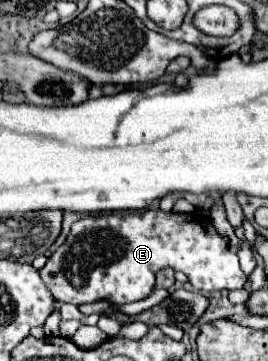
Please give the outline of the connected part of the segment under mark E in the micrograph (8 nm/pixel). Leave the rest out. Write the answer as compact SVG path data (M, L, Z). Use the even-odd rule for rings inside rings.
M162 210L84 216L72 224L66 242L54 250L40 276L58 302L80 306L110 300L122 306L148 298L158 270L166 266L184 272L196 290L222 290L216 284L230 284L226 290L234 290L244 288L246 282L238 256L230 252L228 242L216 232L208 216L202 212L166 214Z

